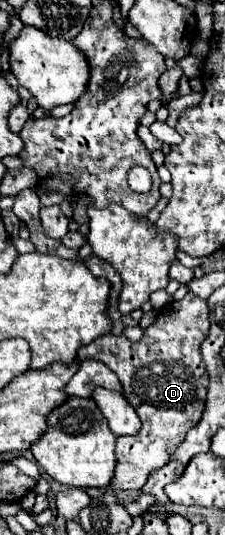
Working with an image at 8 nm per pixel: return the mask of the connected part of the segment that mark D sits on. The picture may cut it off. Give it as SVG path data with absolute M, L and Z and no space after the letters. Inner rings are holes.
M189 292L183 300L171 302L163 308L155 322L143 330L139 342L131 342L127 336L107 334L77 350L79 362L99 360L119 376L123 396L143 422L135 436L119 436L117 440L117 468L111 482L113 490L141 490L149 474L167 464L171 454L185 440L185 434L201 420L209 386L207 366L201 358L201 342L207 338L207 332L207 302ZM153 364L163 364L165 370L151 370Z

